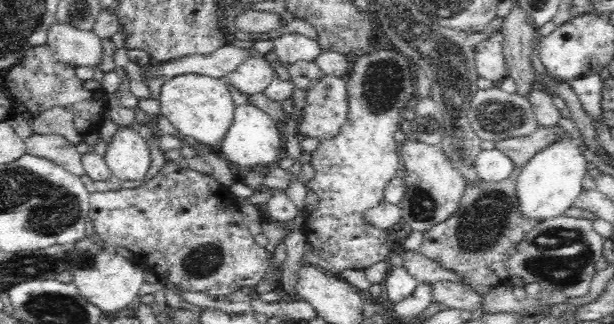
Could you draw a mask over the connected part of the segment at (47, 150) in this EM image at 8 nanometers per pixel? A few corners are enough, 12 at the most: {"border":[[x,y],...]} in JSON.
{"border":[[58,134],[24,138],[27,154],[85,173],[76,145]]}

